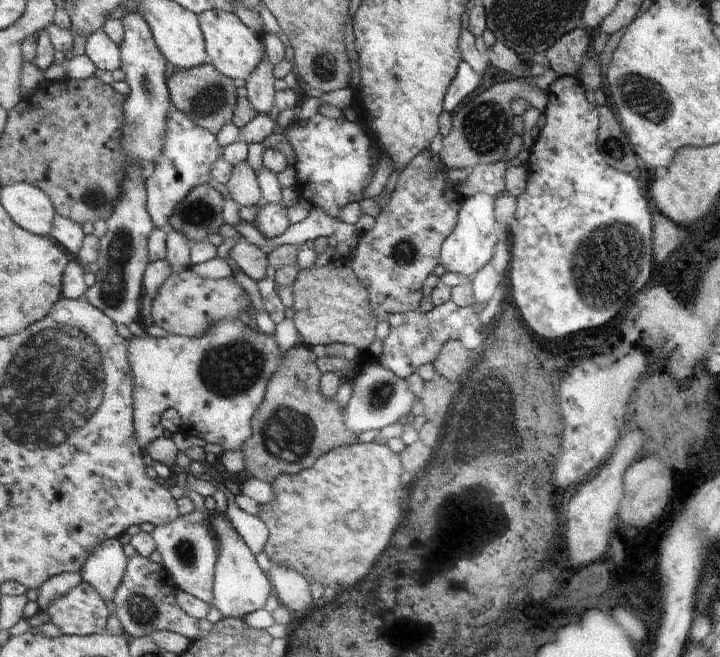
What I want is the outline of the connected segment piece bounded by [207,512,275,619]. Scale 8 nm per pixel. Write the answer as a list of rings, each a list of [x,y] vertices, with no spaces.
[[[210,512],[207,520],[213,522],[213,529],[220,540],[213,605],[223,614],[224,619],[245,619],[249,614],[265,608],[267,598],[275,592],[274,587],[269,576],[257,564],[257,556],[249,549],[237,530],[232,528],[225,514]]]

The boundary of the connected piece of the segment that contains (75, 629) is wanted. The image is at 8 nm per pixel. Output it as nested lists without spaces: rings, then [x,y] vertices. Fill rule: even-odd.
[[[84,581],[45,611],[62,635],[105,635],[111,616],[105,602],[100,592]]]

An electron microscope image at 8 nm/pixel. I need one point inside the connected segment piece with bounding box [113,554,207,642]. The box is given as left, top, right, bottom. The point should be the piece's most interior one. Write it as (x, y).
(146, 602)

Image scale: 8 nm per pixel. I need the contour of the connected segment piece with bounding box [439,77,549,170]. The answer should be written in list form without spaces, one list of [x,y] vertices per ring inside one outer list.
[[[529,78],[503,81],[490,86],[478,95],[474,95],[453,114],[453,127],[450,134],[443,139],[444,147],[439,151],[442,162],[451,169],[472,169],[476,166],[495,164],[505,160],[505,152],[515,136],[511,104],[521,96],[532,107],[544,113],[548,103],[548,91],[541,90]]]

